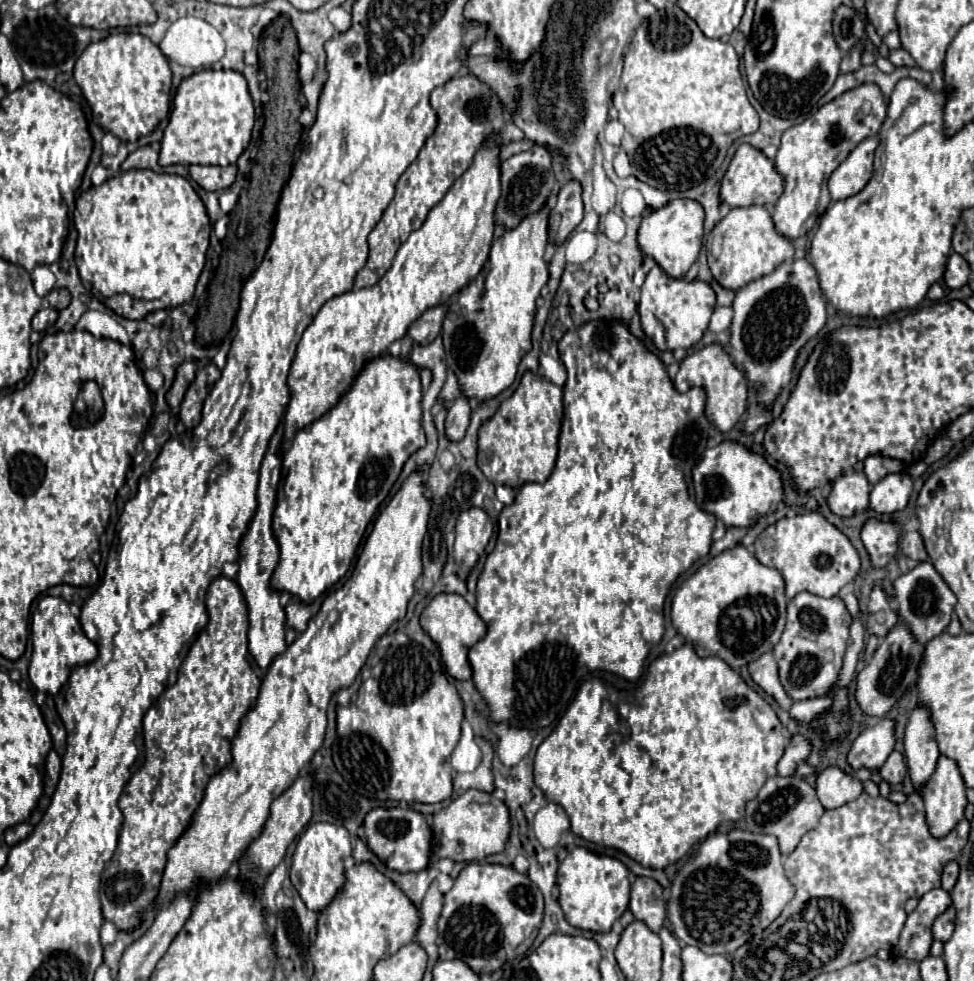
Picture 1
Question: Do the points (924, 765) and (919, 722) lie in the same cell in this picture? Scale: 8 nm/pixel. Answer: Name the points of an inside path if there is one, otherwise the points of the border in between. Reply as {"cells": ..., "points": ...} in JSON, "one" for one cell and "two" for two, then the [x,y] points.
{"cells":"one","points":[[916,752]]}

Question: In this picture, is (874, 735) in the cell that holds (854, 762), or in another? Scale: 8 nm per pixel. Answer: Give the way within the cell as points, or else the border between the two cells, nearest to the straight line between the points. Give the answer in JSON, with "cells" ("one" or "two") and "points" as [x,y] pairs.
{"cells":"one","points":[[852,757]]}

